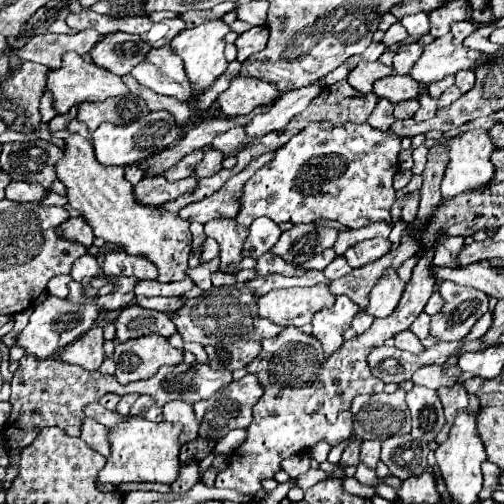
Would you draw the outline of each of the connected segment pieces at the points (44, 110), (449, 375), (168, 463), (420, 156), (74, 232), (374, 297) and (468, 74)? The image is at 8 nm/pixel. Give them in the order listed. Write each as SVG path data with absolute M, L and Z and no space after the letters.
M45 90L45 92L43 92L43 98L41 98L41 106L39 106L39 108L41 108L41 116L43 116L43 118L41 118L43 124L47 124L47 122L55 116L55 110L53 110L51 102L53 102L53 96L51 96L49 90Z
M421 366L415 374L413 374L413 384L425 386L425 388L441 388L441 386L451 386L457 382L457 378L461 376L461 370L457 370L457 366L451 366L447 370L443 370L441 366Z
M127 416L117 430L111 430L111 456L105 468L99 472L99 482L121 484L121 482L161 482L171 484L179 474L179 436L181 426L169 422L149 422L143 418Z
M425 144L413 150L413 160L415 160L413 174L421 174L421 172L423 172L423 168L425 168L425 162L427 162L427 152L429 152L429 148L427 148Z
M81 216L79 218L69 218L63 224L59 224L57 236L65 238L65 240L71 240L71 242L79 242L79 244L83 244L87 248L93 244L93 238L95 238L93 232L89 230L89 226L85 226Z
M389 270L371 290L371 300L369 300L369 306L365 308L367 314L371 314L373 318L385 318L389 316L399 300L401 300L401 294L403 294L403 288L405 288L405 282L399 280L397 272L395 270Z
M461 70L455 74L455 86L465 94L475 86L475 72L473 70Z

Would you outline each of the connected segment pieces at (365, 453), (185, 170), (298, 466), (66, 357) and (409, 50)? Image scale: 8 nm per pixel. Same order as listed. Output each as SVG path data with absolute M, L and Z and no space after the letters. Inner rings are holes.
M371 440L371 442L361 442L361 462L375 470L377 464L379 464L379 452L381 452L381 444L377 440Z
M193 150L191 154L187 154L185 158L181 158L175 166L171 166L163 176L169 180L169 182L175 182L175 180L181 180L181 178L187 178L193 174L195 170L195 164L203 158L203 150Z
M301 452L293 458L287 458L281 462L281 468L291 476L291 478L297 478L299 474L305 474L311 466L309 466L309 454L307 452Z
M93 326L77 342L73 342L73 346L67 346L61 352L61 360L67 364L77 364L85 370L99 370L99 366L105 360L103 342L103 328Z
M417 42L411 44L403 44L397 52L397 56L393 58L393 70L397 74L409 74L409 70L413 68L413 64L417 62L417 58L423 54L423 48Z

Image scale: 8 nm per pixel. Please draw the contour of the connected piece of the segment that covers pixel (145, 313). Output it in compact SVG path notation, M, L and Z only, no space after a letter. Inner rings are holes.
M135 302L121 310L121 314L115 320L115 326L117 326L119 342L125 342L129 338L139 338L145 334L161 334L161 336L169 338L177 332L177 328L173 326L171 312L147 310Z

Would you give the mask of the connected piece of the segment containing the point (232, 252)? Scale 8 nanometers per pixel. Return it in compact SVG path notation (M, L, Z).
M213 220L205 224L205 234L209 238L215 238L221 246L221 272L235 274L237 266L243 260L241 250L247 238L247 230L243 226L237 226L233 220Z

